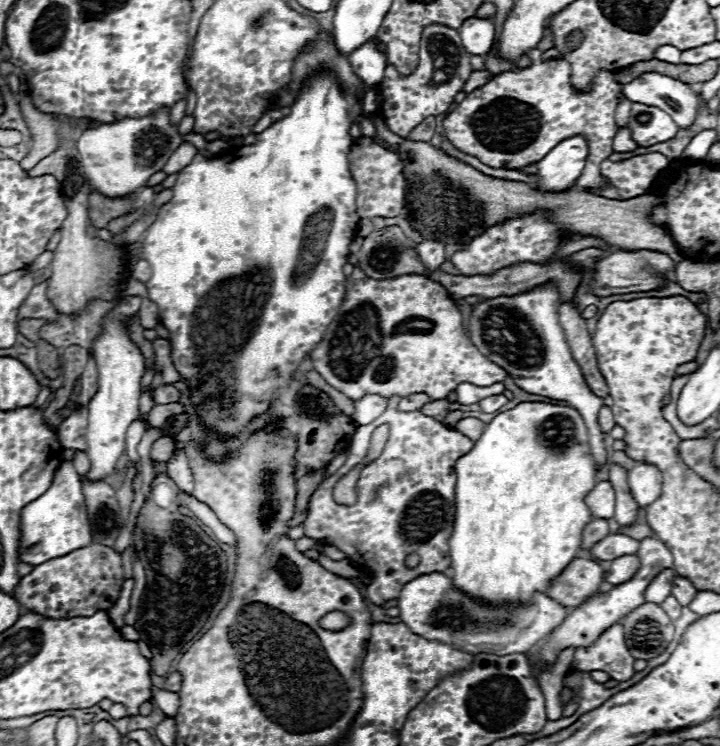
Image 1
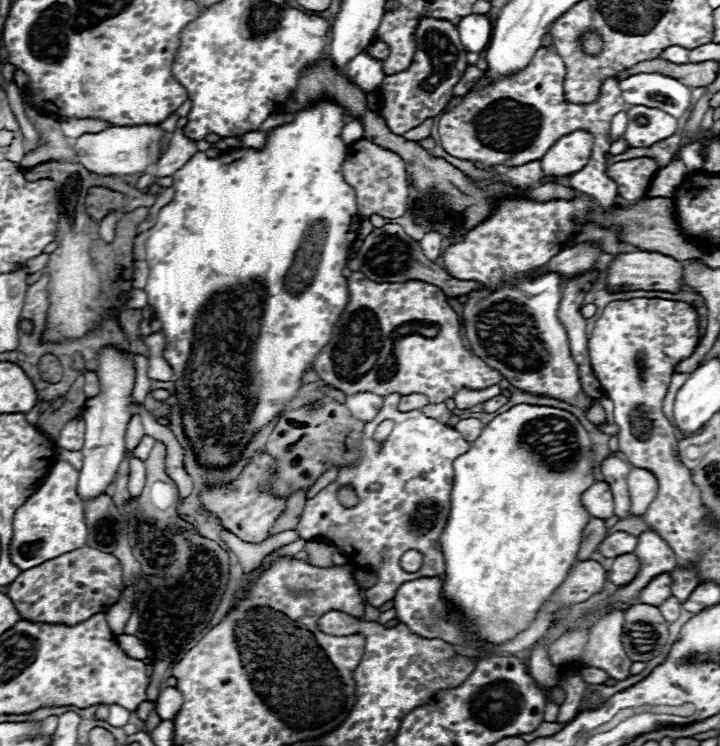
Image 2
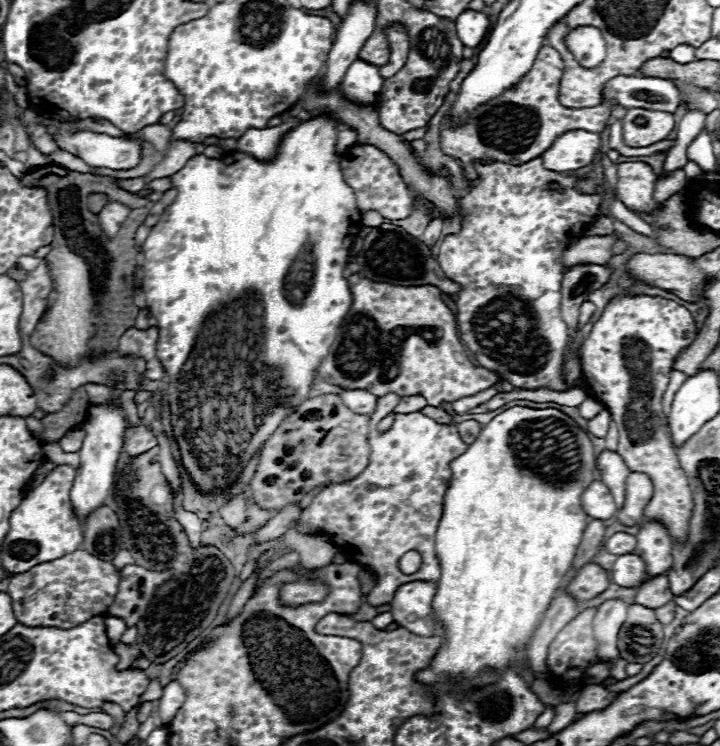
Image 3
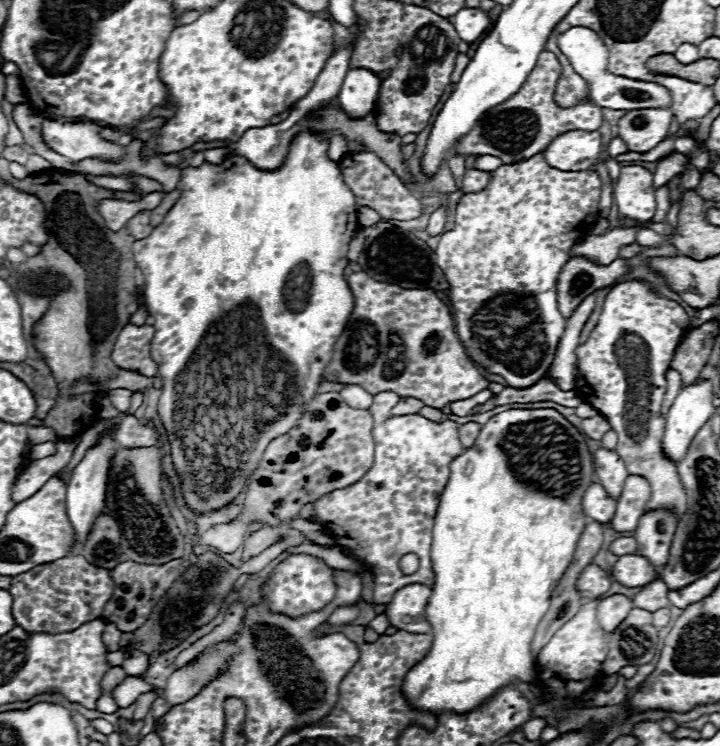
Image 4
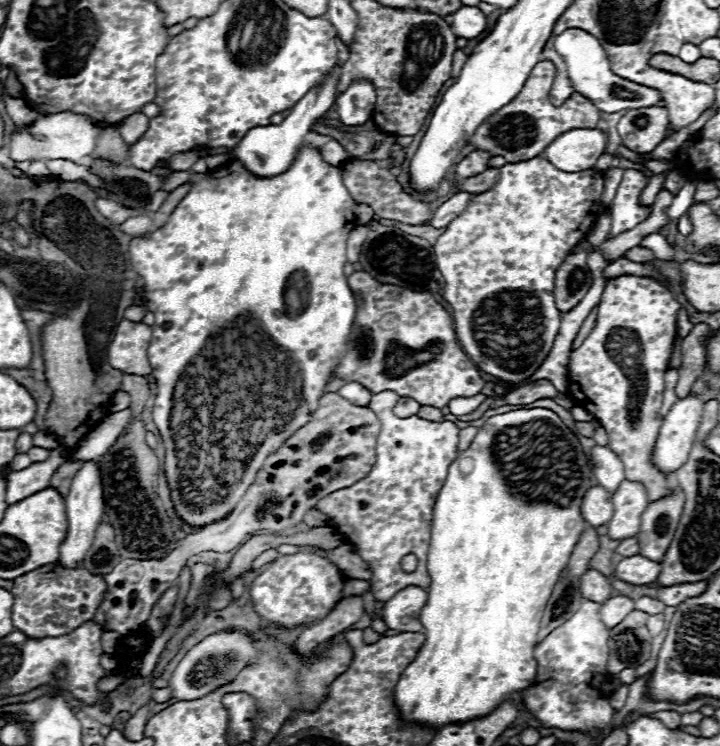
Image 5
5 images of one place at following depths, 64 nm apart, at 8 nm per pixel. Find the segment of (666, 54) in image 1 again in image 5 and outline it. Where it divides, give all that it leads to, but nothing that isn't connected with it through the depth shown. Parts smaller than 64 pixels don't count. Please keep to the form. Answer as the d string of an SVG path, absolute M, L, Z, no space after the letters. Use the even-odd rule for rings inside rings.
M684 44L680 48L680 52L678 52L678 58L688 62L688 64L692 64L692 62L696 62L700 58L700 48L694 46L694 44Z

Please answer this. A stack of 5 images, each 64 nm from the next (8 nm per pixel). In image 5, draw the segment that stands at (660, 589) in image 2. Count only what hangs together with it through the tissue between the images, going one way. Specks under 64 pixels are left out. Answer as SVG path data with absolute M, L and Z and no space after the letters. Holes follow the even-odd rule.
M642 596L642 598L638 598L636 600L636 610L642 610L642 612L646 612L646 614L658 614L658 612L662 612L666 608L666 604L664 602L660 602L658 598L650 598L650 596Z

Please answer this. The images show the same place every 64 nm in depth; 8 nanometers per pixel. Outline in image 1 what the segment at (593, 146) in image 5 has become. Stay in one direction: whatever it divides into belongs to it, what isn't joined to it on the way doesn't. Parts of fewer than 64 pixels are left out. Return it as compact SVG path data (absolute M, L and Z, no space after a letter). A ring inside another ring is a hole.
M584 136L568 138L552 148L536 166L538 182L534 188L548 192L562 192L576 184L588 158L588 144Z

